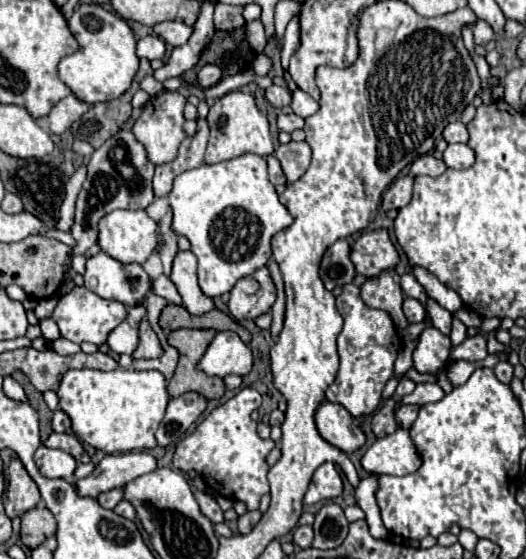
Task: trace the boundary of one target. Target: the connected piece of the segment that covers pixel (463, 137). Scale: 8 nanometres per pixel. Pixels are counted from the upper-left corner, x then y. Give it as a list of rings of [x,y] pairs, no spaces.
[[[462,121],[450,123],[444,129],[444,139],[448,143],[468,143],[468,129],[466,129],[466,125]]]

